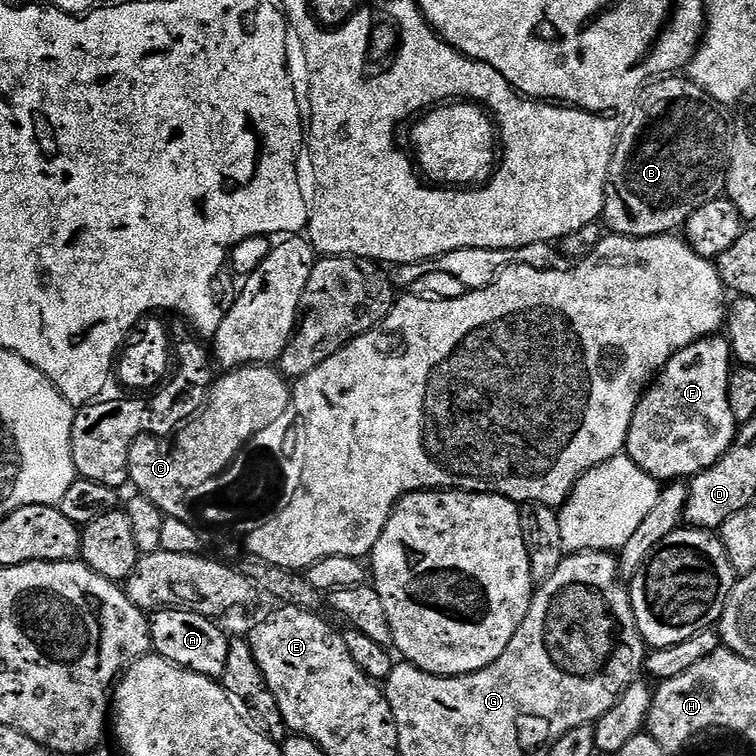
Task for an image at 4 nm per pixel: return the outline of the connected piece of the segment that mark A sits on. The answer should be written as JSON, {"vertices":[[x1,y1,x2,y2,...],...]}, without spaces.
{"vertices":[[162,608,150,616,148,629,152,635,155,655,166,658,179,668,190,670,194,674,219,678,226,670,229,633,219,628,211,616,203,616,185,608]]}

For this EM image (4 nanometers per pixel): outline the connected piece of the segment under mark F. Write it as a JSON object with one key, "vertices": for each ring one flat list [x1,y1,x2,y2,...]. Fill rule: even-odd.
{"vertices":[[724,334,707,336,698,342,690,342,690,346,678,350,678,354,674,354,674,358,670,358,670,362,666,362,666,366,658,373,656,379,648,385,644,395,641,396,638,402,638,406,634,410,634,418,630,422,630,434,624,443,624,452,626,455,628,455,638,467,646,470,646,474,650,474,661,482,684,482,693,476,697,476,702,470,714,466,714,462,721,460,722,457,728,453,729,448,732,447,738,427,734,414,730,414,730,394,728,393,728,383,730,382,730,374,732,373,733,367,732,351,728,345,728,337]]}

